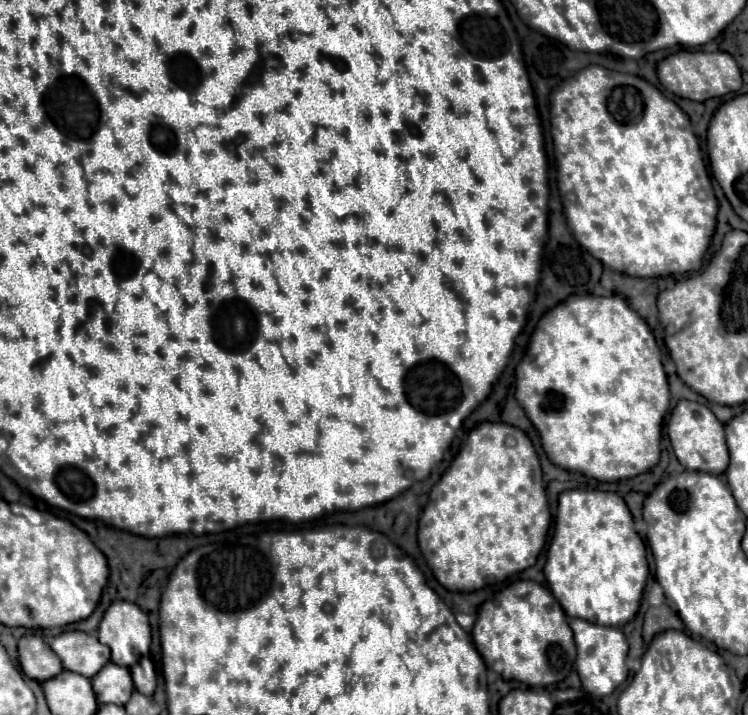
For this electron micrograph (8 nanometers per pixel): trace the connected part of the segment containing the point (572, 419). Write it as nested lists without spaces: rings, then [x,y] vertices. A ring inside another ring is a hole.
[[[572,294],[548,310],[530,336],[526,356],[516,366],[516,400],[536,426],[550,462],[564,470],[616,482],[658,464],[662,418],[670,406],[668,378],[648,324],[622,296]]]

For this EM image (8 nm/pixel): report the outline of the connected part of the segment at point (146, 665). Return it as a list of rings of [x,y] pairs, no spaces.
[[[142,658],[138,664],[134,664],[130,668],[130,674],[132,674],[134,686],[136,686],[138,692],[142,692],[146,696],[152,696],[154,694],[156,674],[154,674],[154,666],[152,666],[150,658]]]

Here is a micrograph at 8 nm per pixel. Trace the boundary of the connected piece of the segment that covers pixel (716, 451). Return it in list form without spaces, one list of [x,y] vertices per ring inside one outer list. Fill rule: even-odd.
[[[680,400],[672,410],[668,422],[668,438],[672,442],[678,462],[684,468],[688,470],[696,468],[712,474],[722,474],[728,468],[728,446],[724,438],[724,424],[718,422],[716,416],[706,406],[690,400]]]

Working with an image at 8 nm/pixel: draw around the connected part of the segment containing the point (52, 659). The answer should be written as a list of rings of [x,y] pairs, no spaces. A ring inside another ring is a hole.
[[[22,636],[18,642],[18,660],[24,674],[32,680],[44,682],[62,672],[60,658],[40,636]]]

